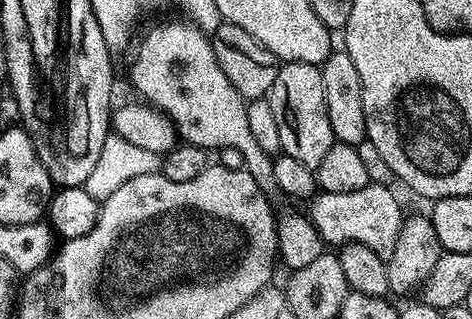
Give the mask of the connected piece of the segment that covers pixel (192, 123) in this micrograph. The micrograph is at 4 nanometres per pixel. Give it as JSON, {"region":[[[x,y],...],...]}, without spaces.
{"region":[[[189,24],[170,25],[157,31],[148,41],[140,61],[144,66],[140,69],[140,89],[145,93],[147,100],[157,108],[161,108],[172,118],[175,128],[178,130],[185,142],[190,145],[200,145],[209,151],[219,151],[226,147],[238,147],[244,156],[244,164],[248,174],[258,183],[258,187],[268,196],[268,202],[272,205],[272,212],[276,215],[276,251],[279,260],[284,261],[285,270],[291,271],[306,267],[318,255],[326,252],[324,236],[318,231],[311,216],[307,212],[299,213],[293,202],[285,197],[276,186],[276,180],[272,174],[273,156],[262,151],[258,147],[254,135],[250,132],[250,123],[246,119],[248,102],[238,91],[234,91],[234,85],[222,75],[222,67],[218,67],[218,59],[212,50],[211,40],[201,30],[191,27]]]}

